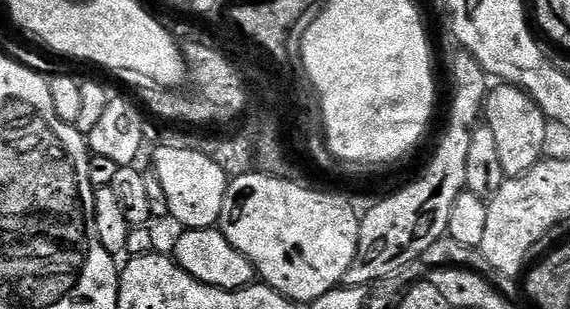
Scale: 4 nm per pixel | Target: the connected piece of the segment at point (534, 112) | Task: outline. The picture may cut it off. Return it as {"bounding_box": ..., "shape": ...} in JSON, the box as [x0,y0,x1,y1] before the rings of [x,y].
{"bounding_box":[483,83,547,178],"shape":[[[504,83],[494,84],[484,100],[483,121],[495,135],[499,160],[503,163],[506,178],[523,176],[542,159],[547,119],[535,99],[525,94],[524,89]]]}

